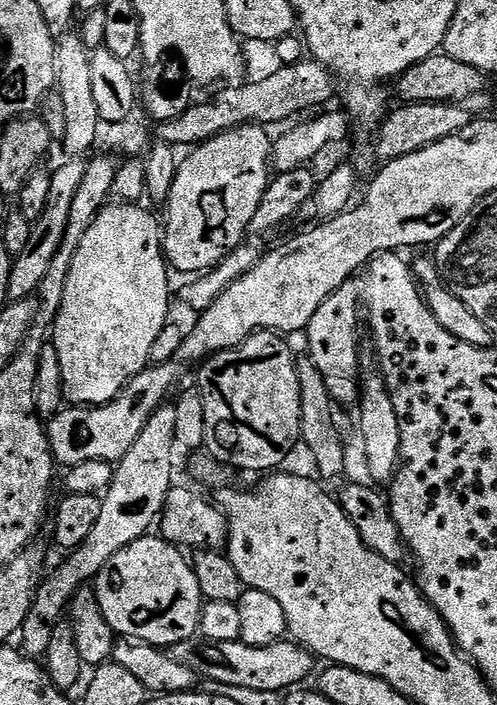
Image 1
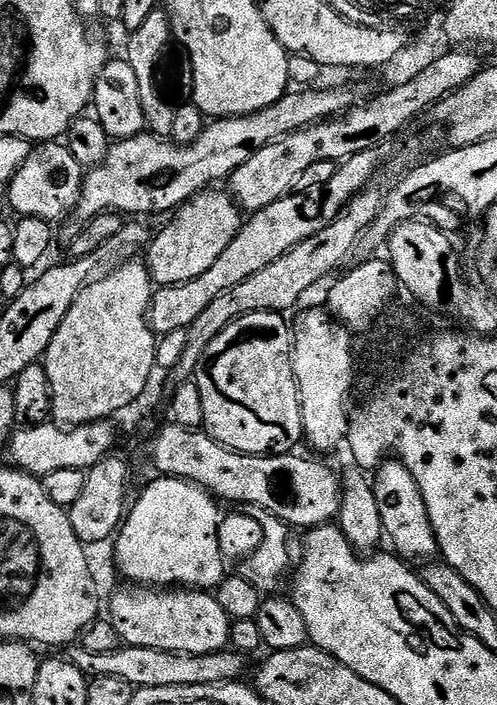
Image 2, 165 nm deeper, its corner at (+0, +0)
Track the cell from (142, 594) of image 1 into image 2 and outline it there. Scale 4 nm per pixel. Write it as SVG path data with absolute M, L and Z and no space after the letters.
M120 586L117 587L116 592L113 594L111 619L115 621L116 633L120 635L121 641L129 648L153 648L154 650L185 652L186 654L214 654L215 652L223 652L229 647L232 635L232 621L228 619L226 610L222 610L222 606L218 606L215 595L204 590L157 590L151 586Z

